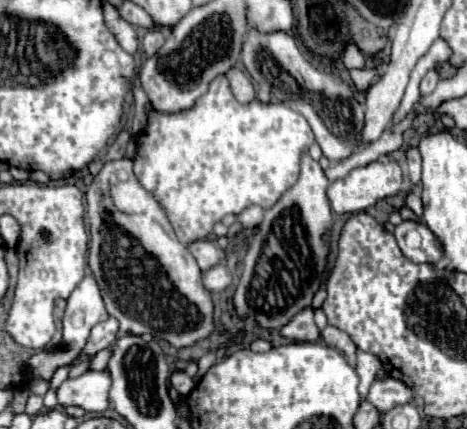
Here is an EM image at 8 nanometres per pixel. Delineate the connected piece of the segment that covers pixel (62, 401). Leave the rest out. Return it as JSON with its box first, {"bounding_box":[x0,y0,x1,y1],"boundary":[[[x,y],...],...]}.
{"bounding_box":[56,370,112,412],"boundary":[[[88,370],[84,372],[82,376],[78,378],[68,378],[64,380],[58,388],[56,388],[56,398],[58,398],[58,404],[62,408],[74,404],[74,406],[80,406],[84,408],[86,412],[104,412],[108,406],[110,406],[110,398],[108,398],[108,392],[110,392],[110,386],[112,386],[112,378],[108,374],[108,370]]]}

